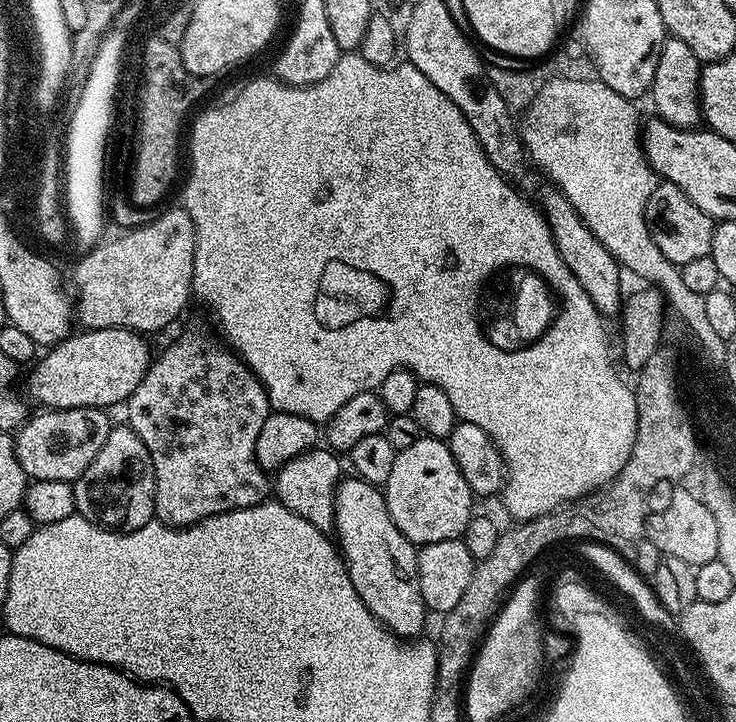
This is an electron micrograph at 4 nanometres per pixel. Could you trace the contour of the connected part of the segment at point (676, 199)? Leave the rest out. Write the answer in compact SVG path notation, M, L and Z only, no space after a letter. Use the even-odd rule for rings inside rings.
M667 182L657 183L654 194L650 194L650 202L646 202L646 214L650 238L654 238L654 246L662 250L665 261L669 265L679 266L694 258L706 258L712 254L714 230L716 224L707 216L678 186Z

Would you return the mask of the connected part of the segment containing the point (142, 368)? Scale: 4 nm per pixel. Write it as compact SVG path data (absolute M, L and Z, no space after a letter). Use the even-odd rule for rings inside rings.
M84 328L73 331L61 344L51 345L48 352L35 361L31 369L32 377L28 380L28 392L32 395L31 403L44 410L61 408L103 408L112 410L115 404L123 405L134 394L138 382L148 373L154 359L154 352L148 349L143 335L128 328Z

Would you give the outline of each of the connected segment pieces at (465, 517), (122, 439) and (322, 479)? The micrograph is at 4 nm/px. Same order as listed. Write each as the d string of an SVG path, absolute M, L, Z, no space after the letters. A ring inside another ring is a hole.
M422 438L414 442L414 446L406 446L406 450L398 452L394 458L394 471L383 484L382 491L386 506L390 510L390 518L394 518L394 526L398 526L398 530L402 530L407 540L417 546L463 537L468 521L474 515L474 497L470 486L466 478L462 478L462 470L458 470L454 454L450 454L447 443L442 440Z
M113 426L106 438L106 446L98 450L98 458L90 462L90 466L72 484L74 502L79 515L85 516L90 523L99 524L102 528L110 528L118 532L133 532L152 521L156 514L154 506L154 466L150 462L150 454L146 446L142 446L142 438L134 434L134 430L127 426Z
M317 446L286 462L274 476L274 496L299 517L306 518L315 528L328 534L335 529L336 488L342 479L341 460L337 453Z

